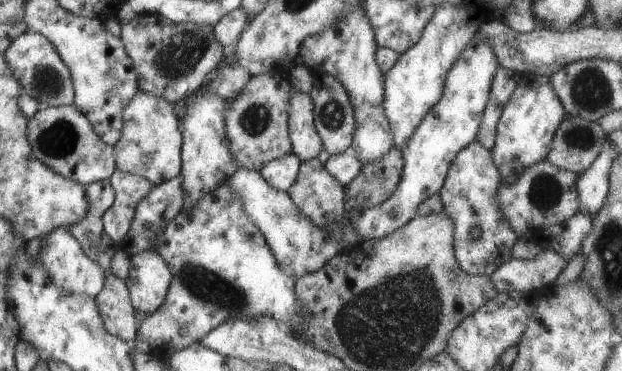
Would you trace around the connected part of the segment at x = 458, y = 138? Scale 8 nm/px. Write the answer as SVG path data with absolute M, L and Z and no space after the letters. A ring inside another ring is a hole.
M485 29L479 35L476 33L472 43L462 51L458 61L447 72L441 99L427 112L407 145L400 148L404 168L394 194L379 206L361 213L349 213L349 219L363 241L381 239L410 222L419 213L418 205L443 187L449 166L459 151L475 141L489 99L491 82L499 65L491 49L489 36L490 33Z

